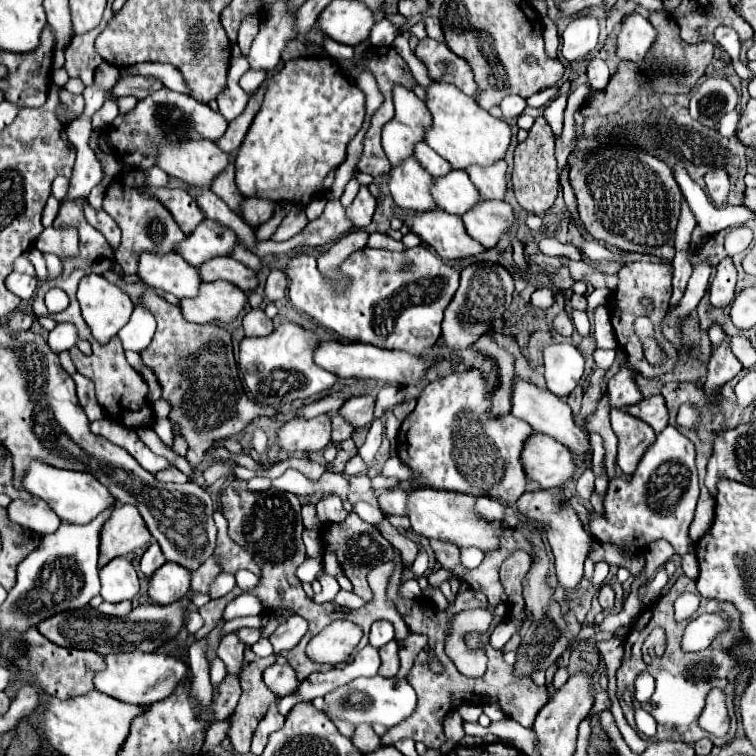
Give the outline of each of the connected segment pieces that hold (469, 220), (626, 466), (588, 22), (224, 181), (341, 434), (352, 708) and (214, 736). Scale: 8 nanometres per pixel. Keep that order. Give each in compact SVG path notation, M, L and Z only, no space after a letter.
M484 201L462 215L466 233L480 245L494 247L500 235L512 225L514 211L506 201Z
M612 409L610 421L612 421L612 429L618 437L616 465L626 475L630 475L630 473L634 473L638 461L642 459L646 447L654 441L656 433L648 423L624 413L622 409Z
M578 17L574 19L566 31L562 33L562 55L568 63L580 61L588 55L588 51L592 51L598 43L598 21L594 17Z
M232 151L232 153L230 153L230 165L226 165L226 173L220 173L220 175L218 175L218 181L214 181L212 191L214 191L232 211L238 213L240 201L242 201L244 197L238 193L238 189L236 189L236 185L234 185L234 161L236 161L236 153L238 153L238 151Z
M334 413L330 419L332 419L332 443L334 443L334 445L340 445L342 441L350 439L352 433L356 431L354 425L350 425L350 423L348 423L342 415L338 415L338 413Z
M374 675L374 677L358 677L350 683L346 683L344 687L338 687L334 691L330 691L328 695L324 695L326 701L326 717L340 719L340 721L348 721L350 725L358 725L358 723L380 723L384 727L394 727L398 725L402 719L406 719L414 707L416 707L416 693L410 687L410 683L406 679L386 679L382 675Z
M216 721L214 725L210 725L210 729L206 731L206 741L204 741L204 747L202 747L202 753L210 753L214 747L218 747L224 737L226 737L226 731L228 731L228 721Z

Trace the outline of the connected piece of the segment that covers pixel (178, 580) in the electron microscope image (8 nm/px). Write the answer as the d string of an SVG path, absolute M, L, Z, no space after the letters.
M164 563L148 583L148 595L152 603L158 605L170 605L174 601L180 601L182 595L190 591L190 571L182 565Z

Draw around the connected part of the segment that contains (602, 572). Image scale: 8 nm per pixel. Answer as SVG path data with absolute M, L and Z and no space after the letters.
M598 562L595 565L593 576L590 578L590 581L593 585L600 585L604 582L609 573L609 565L604 562Z

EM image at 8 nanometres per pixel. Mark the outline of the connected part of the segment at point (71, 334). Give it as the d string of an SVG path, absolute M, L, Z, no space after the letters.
M58 323L50 333L48 333L48 345L60 353L60 351L68 351L72 347L77 346L84 354L92 353L91 345L88 341L78 338L78 331L74 329L74 325L70 323Z

